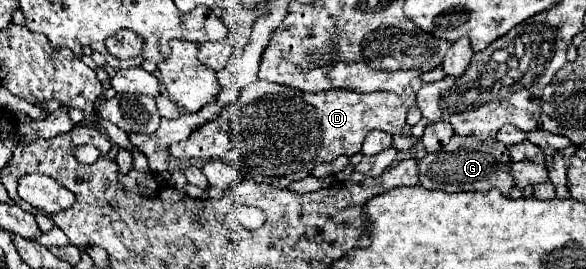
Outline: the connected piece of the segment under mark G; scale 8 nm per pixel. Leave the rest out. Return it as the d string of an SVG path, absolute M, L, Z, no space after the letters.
M453 136L451 142L439 150L429 152L419 160L419 182L427 190L445 190L445 192L463 192L463 190L479 190L489 192L491 188L499 188L507 194L513 184L511 176L507 176L507 168L511 168L511 158L505 144L499 140L479 140L475 136Z

